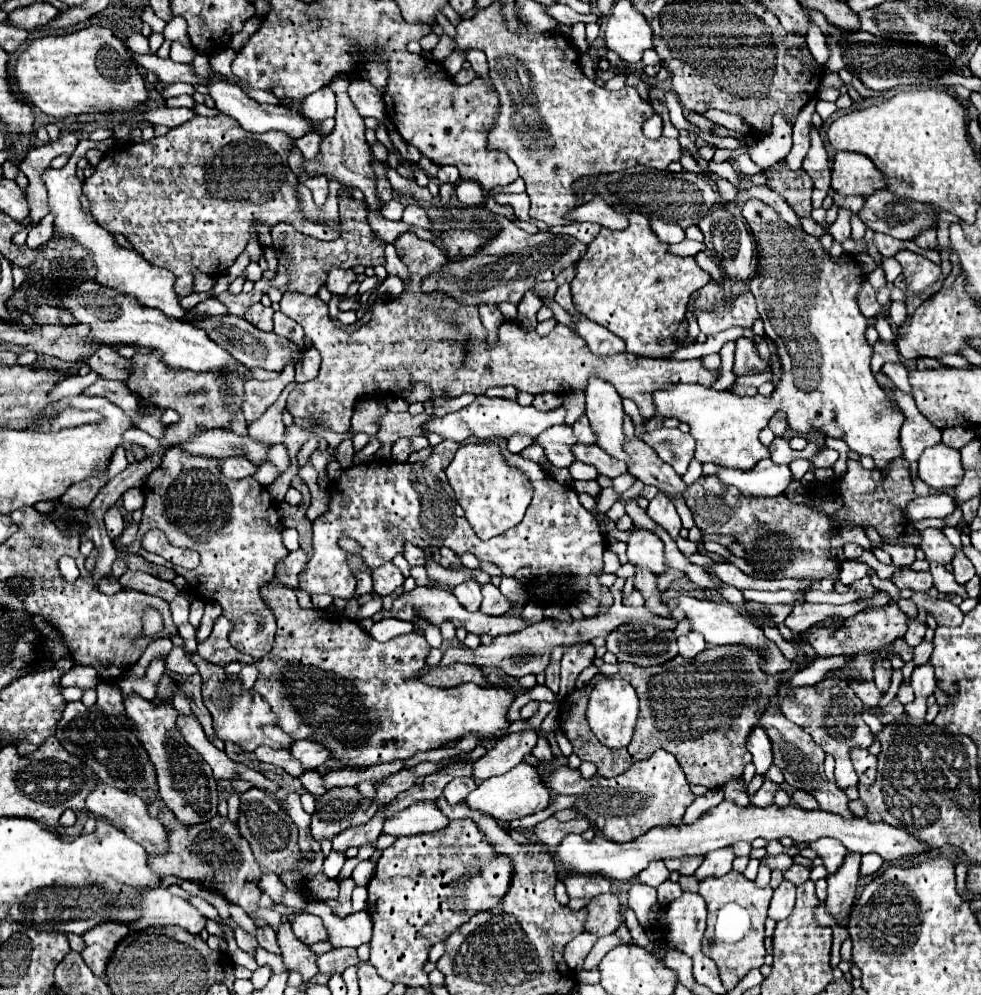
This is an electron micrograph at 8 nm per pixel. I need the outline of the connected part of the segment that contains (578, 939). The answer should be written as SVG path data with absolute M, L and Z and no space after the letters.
M579 934L579 936L575 936L569 944L567 944L567 948L563 950L563 960L567 962L567 966L571 968L571 970L575 970L575 972L579 972L581 968L583 968L583 960L587 958L587 954L591 952L591 948L593 948L593 944L597 942L597 938L595 936L591 936L591 934Z

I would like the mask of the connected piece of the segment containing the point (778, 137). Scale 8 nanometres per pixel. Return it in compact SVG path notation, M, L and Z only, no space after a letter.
M783 114L773 118L775 126L767 138L757 140L753 146L747 146L751 160L761 168L767 170L775 162L783 160L791 150L791 124L783 118Z

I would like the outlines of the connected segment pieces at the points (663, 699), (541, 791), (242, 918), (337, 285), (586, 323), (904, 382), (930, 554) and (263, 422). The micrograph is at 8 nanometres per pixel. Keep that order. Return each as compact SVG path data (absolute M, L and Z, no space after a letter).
M741 644L707 648L691 660L675 656L675 660L649 668L619 662L619 676L631 682L641 702L631 744L621 750L609 750L587 726L585 710L591 684L559 702L559 724L563 734L571 740L573 752L581 760L595 762L599 776L617 776L635 760L643 760L661 748L677 758L689 784L701 784L713 790L743 776L745 766L751 762L751 754L745 748L747 736L759 724L763 710L777 694L781 680L805 668L801 662L791 662L787 672L771 676L761 670L763 664L765 658L759 650L745 648Z
M521 762L501 776L493 776L491 780L483 780L475 790L471 790L467 794L465 804L471 810L491 814L497 822L513 822L513 820L519 820L523 816L535 814L539 810L545 810L549 806L549 800L551 800L551 794L543 786L537 770L533 766Z
M231 904L231 918L247 932L247 934L251 934L251 936L255 936L255 932L257 932L257 926L255 926L255 922L253 922L253 918L251 916L247 916L239 906L235 906L235 904Z
M331 268L329 270L329 276L327 276L327 288L333 292L333 294L345 294L349 284L355 280L355 272L353 270L343 270L343 268Z
M573 318L577 324L579 336L583 336L588 348L597 356L615 356L615 354L625 353L625 344L621 338L617 338L613 332L607 328L583 318Z
M887 362L883 366L883 372L893 380L893 384L903 392L903 394L911 394L911 386L909 386L909 376L907 376L907 370L905 366L899 362L899 364L891 364Z
M925 528L925 530L919 530L919 536L921 536L919 548L925 552L927 562L949 564L953 560L955 550L949 544L949 540L943 536L941 530L937 530L937 528Z
M295 381L291 382L285 390L281 392L281 396L277 398L277 402L255 422L247 424L247 432L251 438L265 442L265 444L281 444L283 442L283 430L285 424L281 420L281 410L285 408L285 402L289 396L289 392L297 386Z

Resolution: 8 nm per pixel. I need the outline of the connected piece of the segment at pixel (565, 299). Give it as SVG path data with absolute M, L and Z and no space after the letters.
M563 284L563 286L559 286L559 290L557 290L557 294L555 294L555 302L561 306L561 308L565 308L571 316L581 316L579 312L577 312L577 308L573 306L573 302L571 302L571 292L569 292L569 284Z

